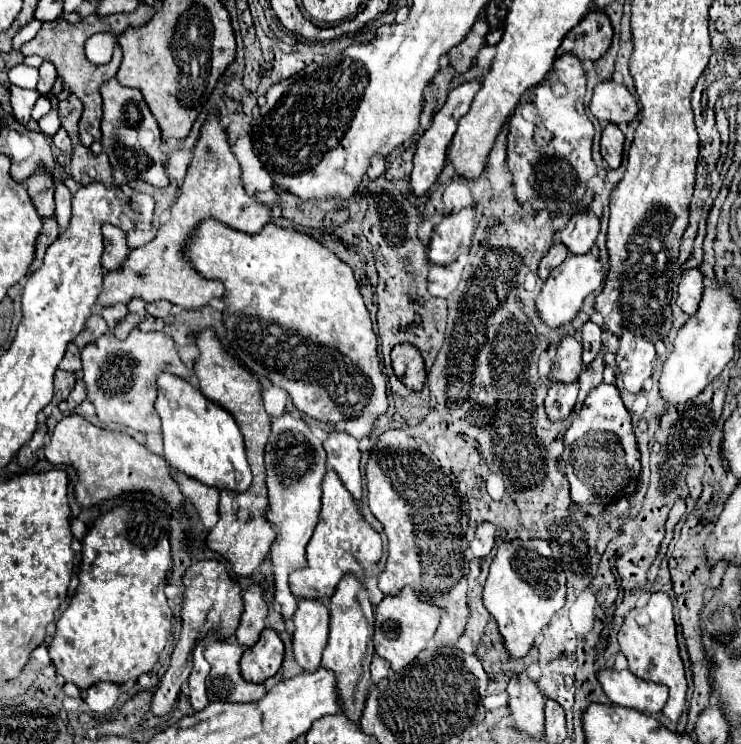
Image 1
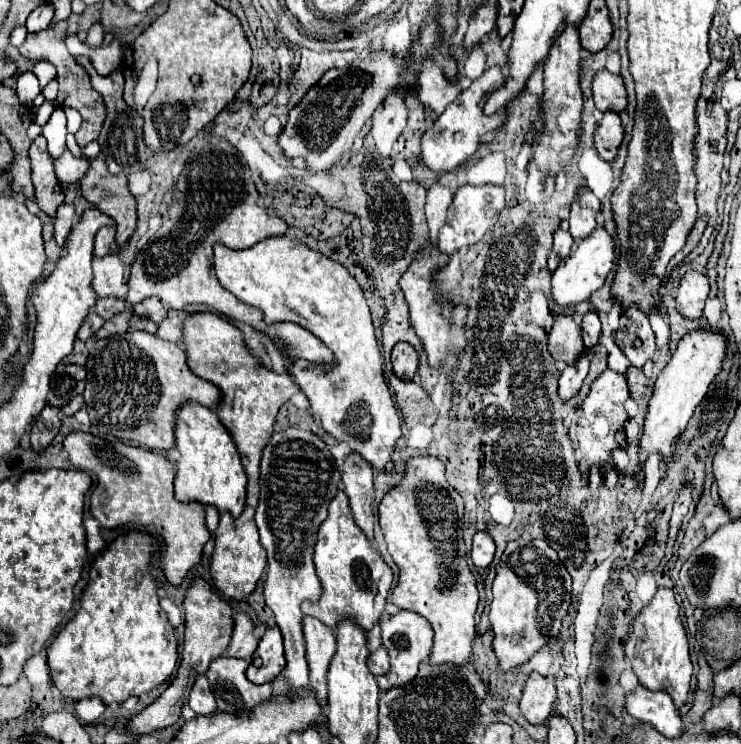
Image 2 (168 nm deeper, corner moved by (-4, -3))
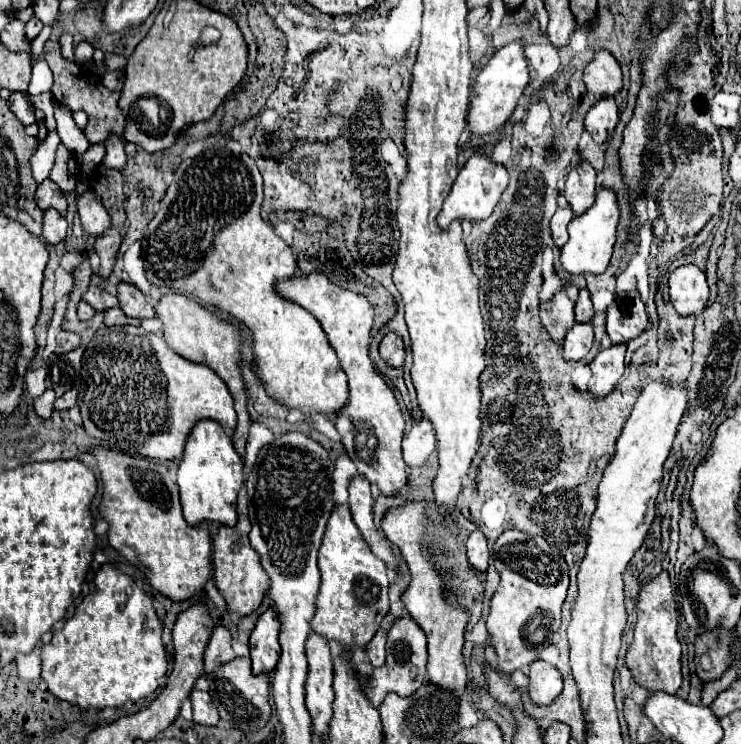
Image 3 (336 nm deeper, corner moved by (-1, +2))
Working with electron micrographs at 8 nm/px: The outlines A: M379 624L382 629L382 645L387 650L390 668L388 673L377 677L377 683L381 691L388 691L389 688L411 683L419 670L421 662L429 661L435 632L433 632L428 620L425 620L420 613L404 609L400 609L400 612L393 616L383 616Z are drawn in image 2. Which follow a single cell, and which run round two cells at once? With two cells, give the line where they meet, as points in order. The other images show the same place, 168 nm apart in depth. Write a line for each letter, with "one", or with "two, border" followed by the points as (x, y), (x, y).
A: one

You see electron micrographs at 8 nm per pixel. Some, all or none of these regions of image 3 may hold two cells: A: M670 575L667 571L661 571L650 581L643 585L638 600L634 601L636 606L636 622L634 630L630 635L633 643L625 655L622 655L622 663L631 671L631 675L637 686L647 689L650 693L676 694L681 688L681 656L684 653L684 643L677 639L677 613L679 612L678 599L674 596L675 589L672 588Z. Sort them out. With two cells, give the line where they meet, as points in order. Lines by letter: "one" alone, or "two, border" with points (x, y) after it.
A: one

